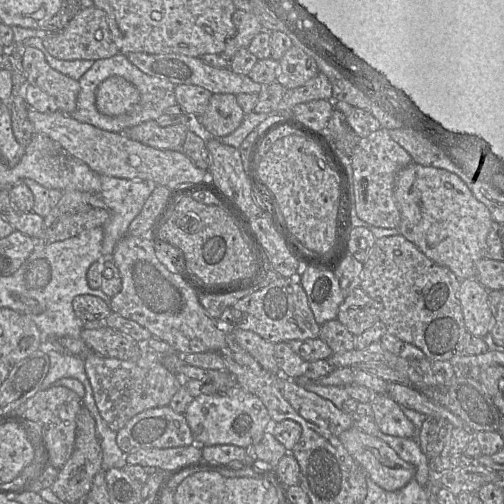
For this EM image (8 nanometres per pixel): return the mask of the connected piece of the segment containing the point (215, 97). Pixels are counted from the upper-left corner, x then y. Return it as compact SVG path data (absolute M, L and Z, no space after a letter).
M213 94L207 109L197 116L196 127L207 137L222 138L234 132L243 118L236 95Z

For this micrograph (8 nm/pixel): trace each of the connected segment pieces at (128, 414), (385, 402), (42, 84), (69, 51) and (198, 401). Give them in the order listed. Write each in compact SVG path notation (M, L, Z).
M142 345L142 353L136 360L119 360L103 357L93 352L83 356L84 366L93 396L101 417L115 432L121 430L135 415L152 408L168 406L173 396L182 386L182 378L171 372L162 363L160 355Z
M376 394L370 405L374 421L382 433L401 438L416 438L414 424L406 417L403 408L389 396Z
M38 48L20 50L20 60L27 82L50 95L58 111L70 115L75 111L80 91L79 82L52 69Z
M96 7L82 8L61 30L40 34L49 54L60 60L99 60L117 54L118 48L112 40L106 13Z
M236 385L225 392L202 394L193 399L184 413L195 444L203 446L234 445L250 448L258 444L272 419L263 402L255 395Z

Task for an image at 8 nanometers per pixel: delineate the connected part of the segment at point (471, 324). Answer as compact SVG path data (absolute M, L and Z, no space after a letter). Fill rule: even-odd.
M475 278L460 280L457 292L467 332L483 339L489 338L493 324L488 292Z

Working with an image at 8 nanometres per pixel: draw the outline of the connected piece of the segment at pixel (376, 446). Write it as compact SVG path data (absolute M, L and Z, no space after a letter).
M351 427L339 434L338 439L353 460L364 470L367 477L382 489L398 490L414 478L414 467L402 460L390 446L379 438L366 434L357 427Z

